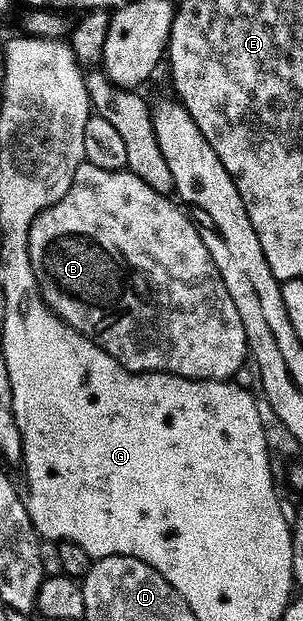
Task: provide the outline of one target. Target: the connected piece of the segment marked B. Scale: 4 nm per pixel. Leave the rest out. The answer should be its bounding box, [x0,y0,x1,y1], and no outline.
[28,161,249,380]

